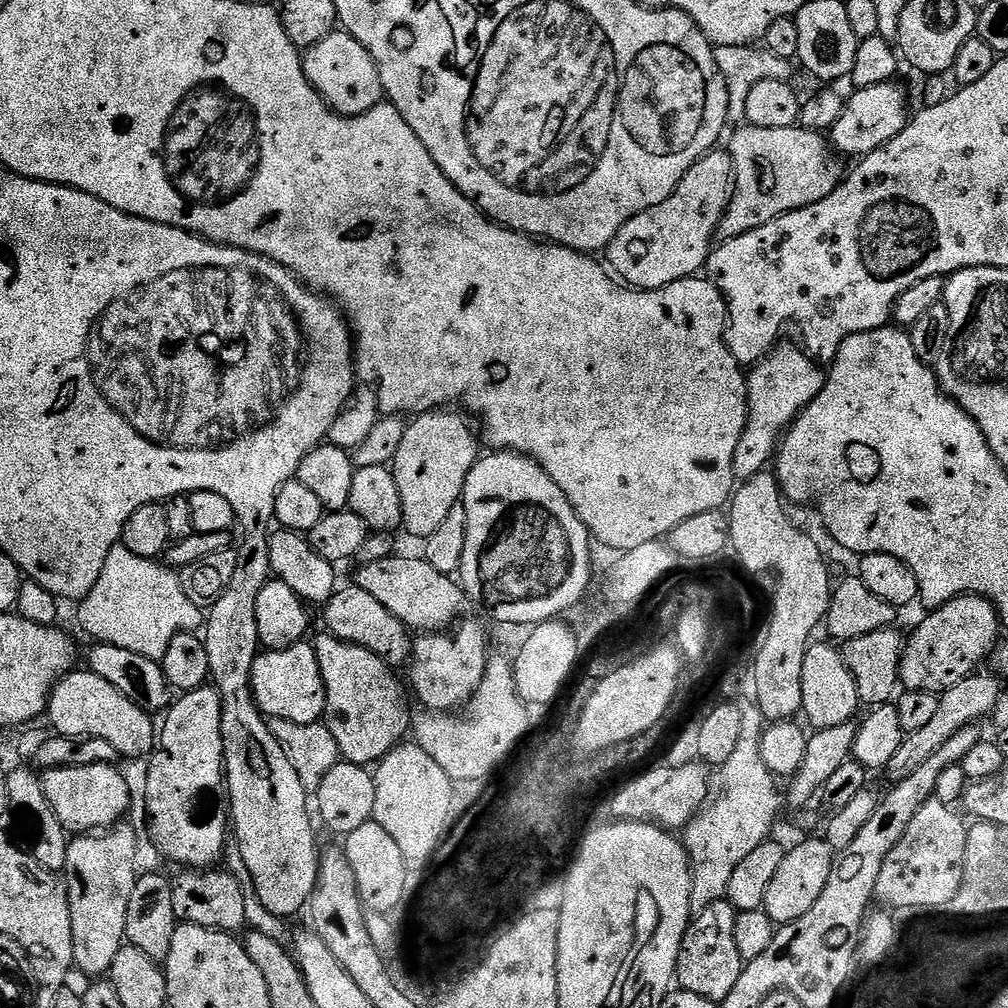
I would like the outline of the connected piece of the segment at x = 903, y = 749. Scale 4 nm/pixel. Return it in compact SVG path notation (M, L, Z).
M992 674L980 675L968 676L962 682L955 684L953 688L946 689L940 696L938 714L934 714L934 719L922 730L914 730L905 735L902 746L898 746L898 754L894 754L894 758L890 758L888 763L886 775L889 776L889 781L895 782L910 778L910 774L914 774L914 770L918 770L922 762L938 754L938 750L942 750L942 746L946 746L946 742L950 742L950 738L958 734L958 730L975 725L980 722L976 720L990 715L995 710L996 703L1000 700L1001 681Z

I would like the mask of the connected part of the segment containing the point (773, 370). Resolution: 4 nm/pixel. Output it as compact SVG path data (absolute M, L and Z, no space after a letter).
M787 342L781 343L772 349L767 358L760 361L747 373L748 422L744 427L742 438L738 442L738 450L734 450L734 466L732 467L732 475L737 481L750 480L769 467L768 463L771 462L772 455L775 452L777 455L778 445L781 443L782 437L795 424L797 416L803 412L806 405L824 388L825 369L813 360L807 352L801 350L797 345L796 348L792 344L787 344Z

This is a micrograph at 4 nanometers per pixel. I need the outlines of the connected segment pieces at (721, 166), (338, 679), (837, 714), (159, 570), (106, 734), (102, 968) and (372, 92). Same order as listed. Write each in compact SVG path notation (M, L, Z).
M727 151L709 152L684 175L666 202L630 218L618 230L606 249L607 267L625 285L646 292L697 275L708 263L708 254L714 248L712 239L717 239L735 184L736 170Z
M323 634L314 640L318 666L322 670L326 690L324 716L334 742L338 742L340 755L349 764L375 765L380 762L392 748L396 747L409 735L410 713L408 700L404 697L404 688L395 676L393 669L382 658L357 644L348 644L331 634Z
M813 643L806 650L806 658L802 658L802 716L816 730L855 721L856 711L862 708L860 691L846 666L843 651L835 643L827 643Z
M122 542L115 544L106 556L106 563L99 574L94 589L79 603L78 622L92 640L131 650L142 657L163 661L170 642L180 633L197 633L205 623L203 609L194 605L182 590L179 575L167 565L156 560L138 558Z
M73 670L62 677L48 698L46 720L62 736L73 738L106 738L114 746L117 757L143 756L157 747L158 728L152 725L153 717L140 708L126 694L122 694L106 678L87 670Z
M125 826L103 834L80 834L69 843L66 854L66 887L70 902L70 926L74 934L73 965L81 968L88 978L104 978L111 973L114 957L126 943L126 910L130 910L130 894L138 879L136 872L136 836Z
M337 30L322 38L303 53L302 59L306 78L337 116L361 116L385 99L382 78L370 50L346 31Z

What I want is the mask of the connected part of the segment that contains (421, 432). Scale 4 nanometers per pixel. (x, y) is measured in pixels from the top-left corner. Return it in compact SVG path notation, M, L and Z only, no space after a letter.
M452 410L419 413L413 419L416 421L405 427L398 454L390 465L392 477L398 482L398 494L402 494L402 528L412 536L427 538L446 522L446 514L461 503L466 478L482 455L482 444L473 421L463 411L448 411Z

